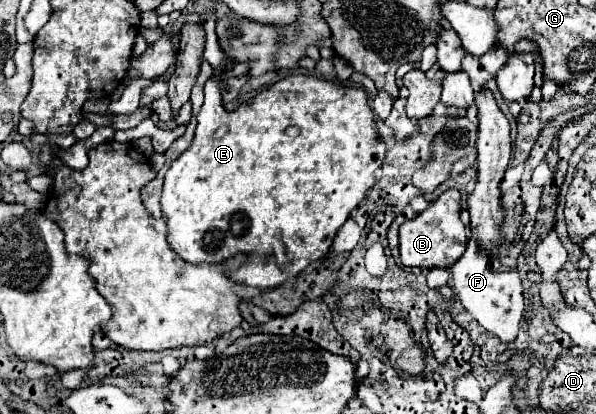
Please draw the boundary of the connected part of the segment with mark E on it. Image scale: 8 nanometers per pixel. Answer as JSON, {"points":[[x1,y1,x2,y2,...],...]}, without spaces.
{"points":[[290,75,258,93,252,103,227,111,220,97,220,83,220,79,206,81,194,141,164,177,166,239,188,263,222,263,244,253,246,261,236,271,236,283,260,285,260,289,278,287,312,261,326,257,350,211,376,183,374,173,386,157,386,143,380,141,374,111,360,87,340,87,314,75]]}

